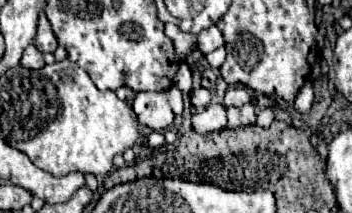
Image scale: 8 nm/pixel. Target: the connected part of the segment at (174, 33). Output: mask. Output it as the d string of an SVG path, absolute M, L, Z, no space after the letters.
M165 24L165 34L173 40L175 44L175 54L179 60L185 58L185 54L190 54L193 48L198 48L197 46L197 35L181 32L177 26L173 24Z

